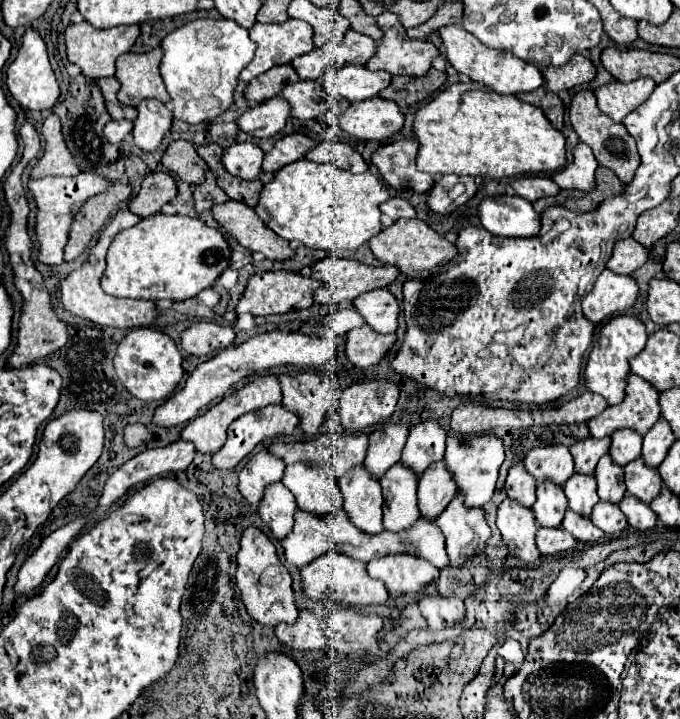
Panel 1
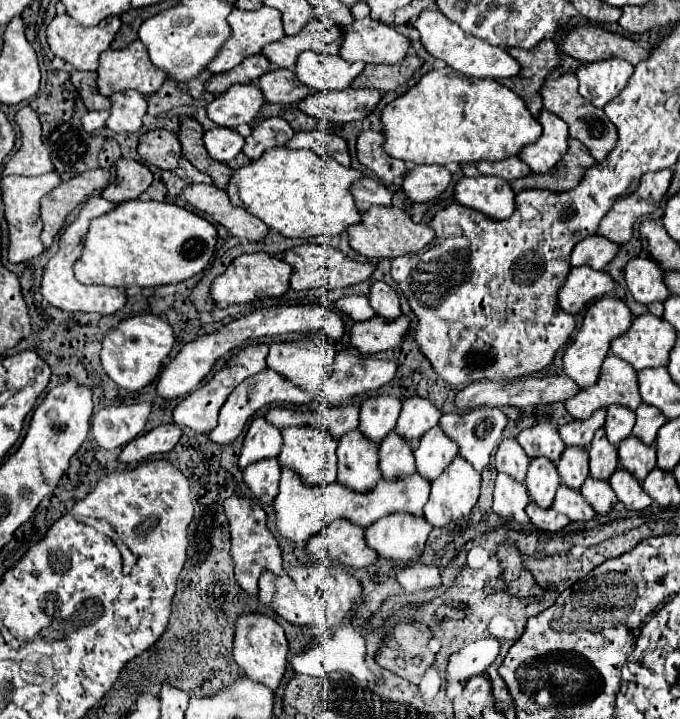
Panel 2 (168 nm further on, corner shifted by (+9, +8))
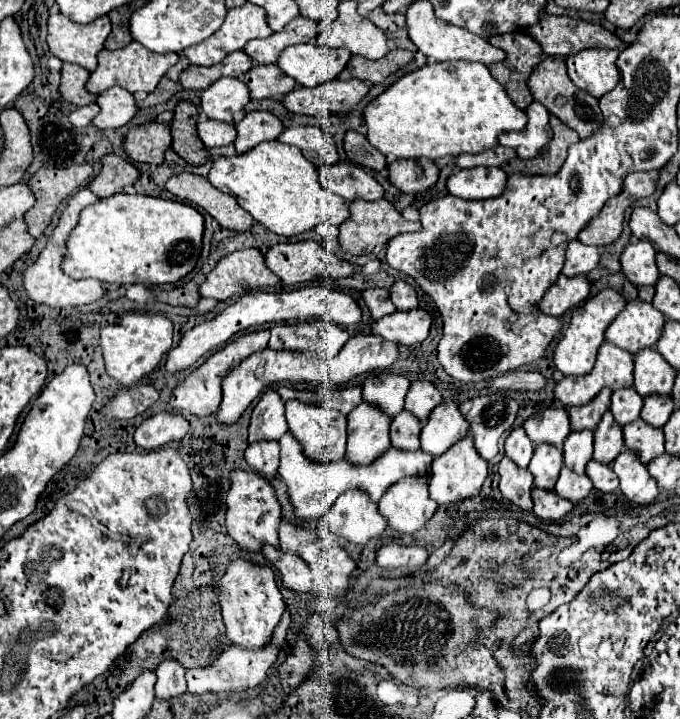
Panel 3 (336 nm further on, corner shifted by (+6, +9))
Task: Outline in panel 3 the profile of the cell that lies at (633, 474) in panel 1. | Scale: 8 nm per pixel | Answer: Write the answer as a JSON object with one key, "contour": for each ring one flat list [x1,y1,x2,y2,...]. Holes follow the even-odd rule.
{"contour":[[642,419,626,425,622,431,626,449,636,453,644,465,664,453,664,433,660,429,650,429]]}

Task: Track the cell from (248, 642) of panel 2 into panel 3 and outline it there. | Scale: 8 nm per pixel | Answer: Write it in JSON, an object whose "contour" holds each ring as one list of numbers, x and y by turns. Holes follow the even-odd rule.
{"contour":[[236,559,228,565,226,575,220,581,220,605,226,625,226,637,244,649,264,649,272,643,274,629,284,615,284,601,276,587,274,571,270,567,258,567,244,559]]}

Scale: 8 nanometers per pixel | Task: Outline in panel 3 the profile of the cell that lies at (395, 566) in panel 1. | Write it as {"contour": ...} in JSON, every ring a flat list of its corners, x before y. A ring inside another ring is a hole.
{"contour":[[420,477,398,481,378,503,378,511,388,521,388,527,400,535,414,535,418,529,424,529,436,509,438,505,428,495,428,479,422,481]]}

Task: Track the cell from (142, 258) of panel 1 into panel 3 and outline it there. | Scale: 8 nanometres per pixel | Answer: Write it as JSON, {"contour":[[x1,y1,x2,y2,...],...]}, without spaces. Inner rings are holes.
{"contour":[[120,193,108,199,100,199,98,203,82,211,82,217,68,241,62,271,72,279,92,277,104,283,118,283,118,285,176,283,196,267,196,261,202,253,202,237,204,237,204,217,194,207,160,197]]}

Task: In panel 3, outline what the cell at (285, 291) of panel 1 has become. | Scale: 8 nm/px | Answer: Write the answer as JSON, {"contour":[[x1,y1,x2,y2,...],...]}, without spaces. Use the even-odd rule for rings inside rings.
{"contour":[[242,249,224,257,200,285,202,297,226,301,258,287,276,287,280,279,266,267,258,249]]}

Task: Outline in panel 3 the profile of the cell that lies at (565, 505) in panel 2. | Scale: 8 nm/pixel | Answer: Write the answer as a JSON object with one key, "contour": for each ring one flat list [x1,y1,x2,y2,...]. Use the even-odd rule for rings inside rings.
{"contour":[[566,467,560,471,560,479,556,483,556,493,560,497,566,497,568,501,574,501,574,505,578,505,590,495,590,491,592,491,592,485,586,475,570,473,570,469]]}

